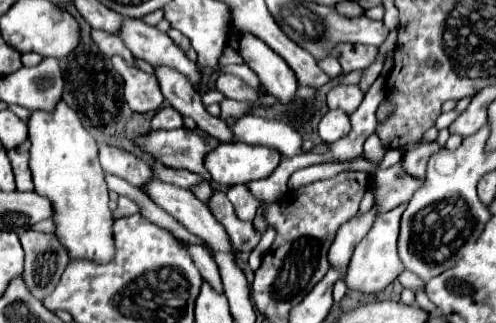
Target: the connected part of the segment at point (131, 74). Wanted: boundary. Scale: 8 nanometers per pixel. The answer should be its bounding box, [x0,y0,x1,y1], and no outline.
[111,55,164,113]

